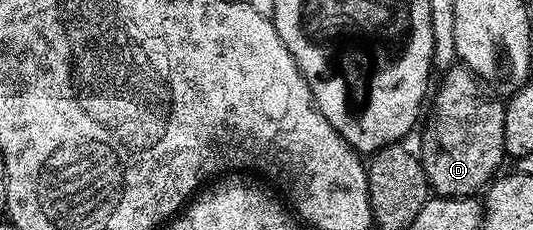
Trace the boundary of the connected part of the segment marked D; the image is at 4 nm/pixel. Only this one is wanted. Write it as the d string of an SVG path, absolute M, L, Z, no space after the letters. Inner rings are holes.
M451 66L445 75L434 99L434 120L427 125L426 136L422 139L422 167L435 196L474 197L499 174L498 166L507 158L504 145L506 103L491 93L467 67Z

